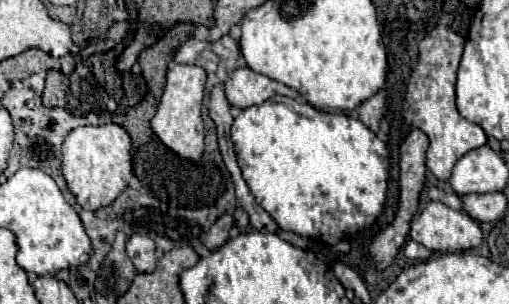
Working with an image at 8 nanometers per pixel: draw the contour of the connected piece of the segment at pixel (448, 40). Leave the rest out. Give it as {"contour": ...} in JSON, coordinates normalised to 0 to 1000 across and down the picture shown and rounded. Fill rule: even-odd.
{"contour":[[[874,82],[843,102],[823,141],[823,207],[807,234],[800,313],[792,339],[792,391],[800,411],[827,424],[843,451],[839,490],[839,556],[859,582],[878,595],[886,549],[898,523],[906,523],[917,497],[937,490],[957,470],[949,424],[937,405],[910,391],[894,352],[894,253],[906,201],[914,128],[886,102]]]}

